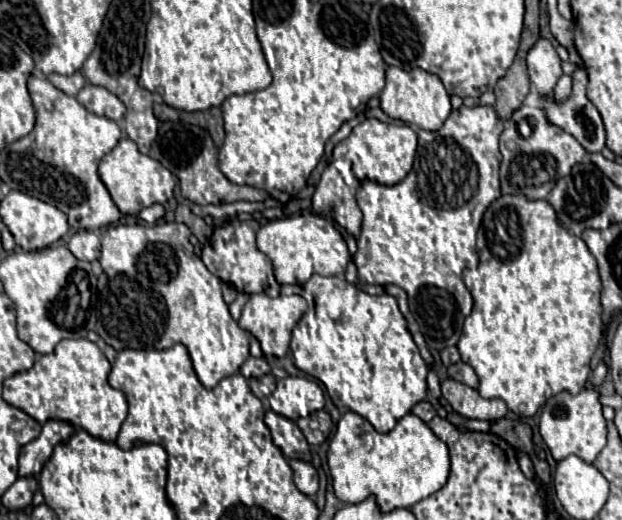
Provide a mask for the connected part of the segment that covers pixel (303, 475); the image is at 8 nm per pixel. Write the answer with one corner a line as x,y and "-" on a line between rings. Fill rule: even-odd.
291,460
289,466
293,468
295,472
295,486
307,494
307,496
313,496
319,488
319,476
317,476
317,470
311,462
305,462
305,460

